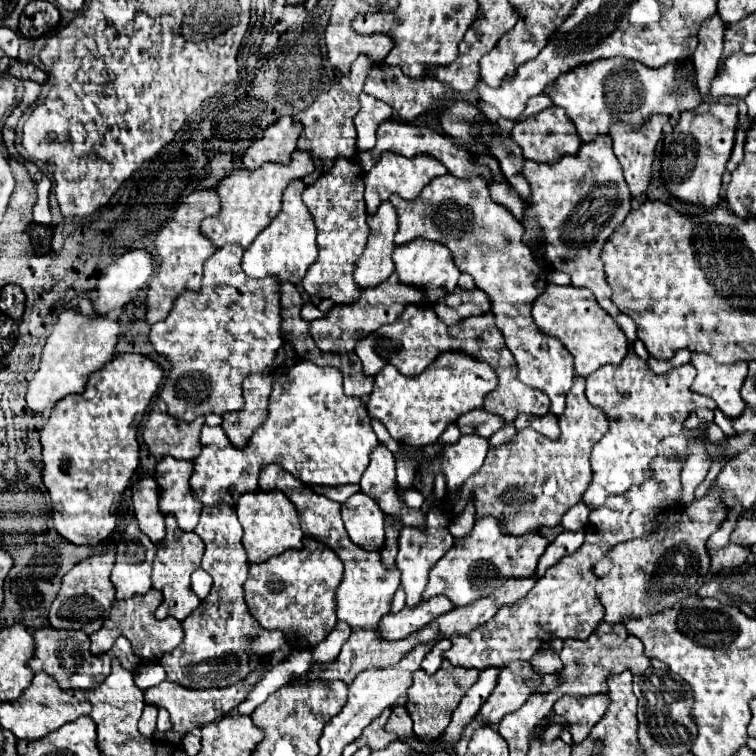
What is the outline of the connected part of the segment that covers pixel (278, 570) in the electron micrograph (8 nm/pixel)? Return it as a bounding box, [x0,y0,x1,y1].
[244,538,342,650]

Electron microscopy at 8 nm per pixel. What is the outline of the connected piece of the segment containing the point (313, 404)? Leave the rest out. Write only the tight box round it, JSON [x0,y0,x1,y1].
[190,360,380,504]

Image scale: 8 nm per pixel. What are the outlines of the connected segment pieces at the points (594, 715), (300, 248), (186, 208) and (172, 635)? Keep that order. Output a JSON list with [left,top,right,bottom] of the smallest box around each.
[[554,692,610,744],[242,180,318,282],[146,188,222,324],[90,588,184,660]]

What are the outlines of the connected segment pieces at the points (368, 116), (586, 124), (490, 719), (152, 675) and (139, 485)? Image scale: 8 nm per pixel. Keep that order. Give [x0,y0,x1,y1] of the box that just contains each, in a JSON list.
[[354,92,394,152],[546,58,702,142],[474,660,542,724],[136,662,166,690],[132,476,166,542]]

